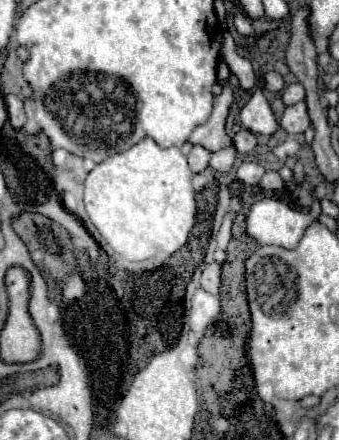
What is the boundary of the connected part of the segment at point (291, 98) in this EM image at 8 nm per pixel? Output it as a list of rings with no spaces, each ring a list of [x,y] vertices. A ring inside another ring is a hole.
[[[290,84],[282,92],[282,100],[284,100],[286,106],[296,104],[296,102],[302,102],[304,98],[306,98],[306,92],[304,92],[304,86],[302,84]]]

